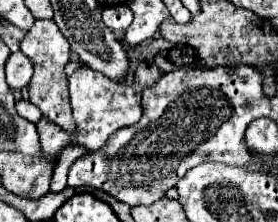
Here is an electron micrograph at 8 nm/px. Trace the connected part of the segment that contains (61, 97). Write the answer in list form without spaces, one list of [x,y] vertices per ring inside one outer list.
[[[35,21],[31,31],[27,31],[25,39],[21,41],[21,51],[29,57],[29,61],[35,67],[35,73],[29,81],[29,101],[37,105],[49,121],[55,121],[61,125],[65,131],[75,131],[75,121],[71,115],[71,105],[69,105],[69,91],[67,91],[67,75],[65,75],[65,65],[69,63],[69,43],[57,29],[55,21]]]

